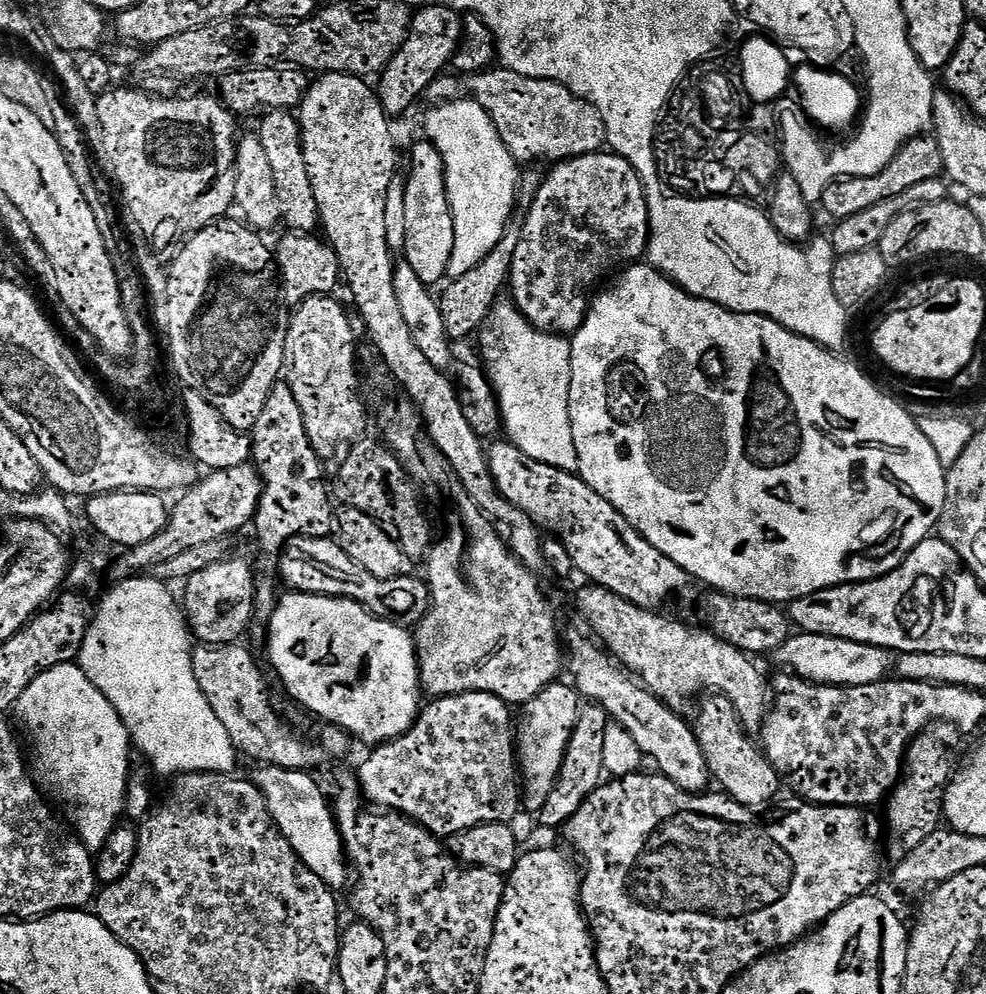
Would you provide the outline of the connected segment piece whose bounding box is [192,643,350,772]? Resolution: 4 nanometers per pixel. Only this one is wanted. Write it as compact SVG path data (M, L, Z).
M239 643L219 646L200 646L192 652L194 678L210 702L210 710L218 714L218 722L226 726L232 745L241 757L249 756L260 766L292 768L296 772L313 770L327 762L331 756L344 756L348 752L350 737L343 728L324 726L320 732L320 744L300 740L300 736L276 713L264 678L256 669L256 660L240 648Z

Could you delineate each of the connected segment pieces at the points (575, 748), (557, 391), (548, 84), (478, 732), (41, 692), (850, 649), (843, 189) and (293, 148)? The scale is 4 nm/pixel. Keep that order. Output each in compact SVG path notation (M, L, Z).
M591 702L585 703L576 717L575 728L567 742L567 750L563 756L560 771L546 803L536 814L536 819L546 828L559 829L568 823L568 820L579 810L582 802L600 786L604 774L602 764L602 749L604 732L608 717L602 707Z
M504 299L493 304L484 323L478 329L480 356L484 359L482 368L496 397L502 417L503 431L506 436L508 432L507 439L514 446L518 446L518 450L522 450L522 454L526 454L546 466L576 472L578 450L574 450L574 434L568 413L571 343L565 337L554 336L550 332L538 330L521 314L520 309L511 299Z
M496 66L475 75L465 75L463 78L456 74L441 74L430 85L426 96L427 99L432 99L432 102L451 102L464 97L475 100L485 117L491 120L496 128L500 143L506 146L506 150L520 166L536 166L539 160L552 160L551 162L573 160L591 152L599 152L606 144L602 116L598 114L593 104L588 104L582 98L578 98L569 88L558 82L514 74L514 70L503 66Z
M463 692L457 696L442 696L428 703L421 707L415 722L407 732L402 733L397 740L390 740L386 744L373 747L369 751L372 753L361 762L358 787L363 799L377 809L398 812L407 816L409 820L415 820L416 823L421 824L425 830L437 838L457 836L460 832L465 832L474 826L482 826L483 824L512 824L515 821L515 816L522 812L522 784L518 779L513 709L502 698L482 692Z
M76 662L54 666L38 674L38 678L34 678L34 682L30 682L30 686L26 686L24 693L18 698L14 716L20 719L20 724L28 735L28 744L32 747L30 775L36 787L53 805L61 804L64 807L63 819L88 847L89 852L99 852L106 838L110 838L112 831L121 823L120 812L122 816L126 806L127 784L130 779L130 741L122 718Z
M797 631L788 641L776 649L774 659L793 676L800 676L812 684L833 684L839 688L866 686L885 679L890 672L889 653L862 642L850 642L846 638L830 638L822 634Z
M935 135L915 136L913 140L907 140L901 146L898 154L894 154L894 158L890 158L890 162L886 162L886 166L878 174L866 178L849 176L828 184L824 193L818 197L818 204L824 207L829 221L835 222L850 218L853 214L862 214L862 210L870 210L870 206L876 205L877 202L886 202L886 198L895 198L905 190L910 190L910 186L938 180L944 175L942 155Z
M268 110L263 113L264 121L260 124L258 135L260 145L270 162L270 171L276 187L276 209L285 229L296 234L312 234L320 223L318 202L314 202L314 190L306 174L304 161L304 144L300 141L300 121L291 111Z

